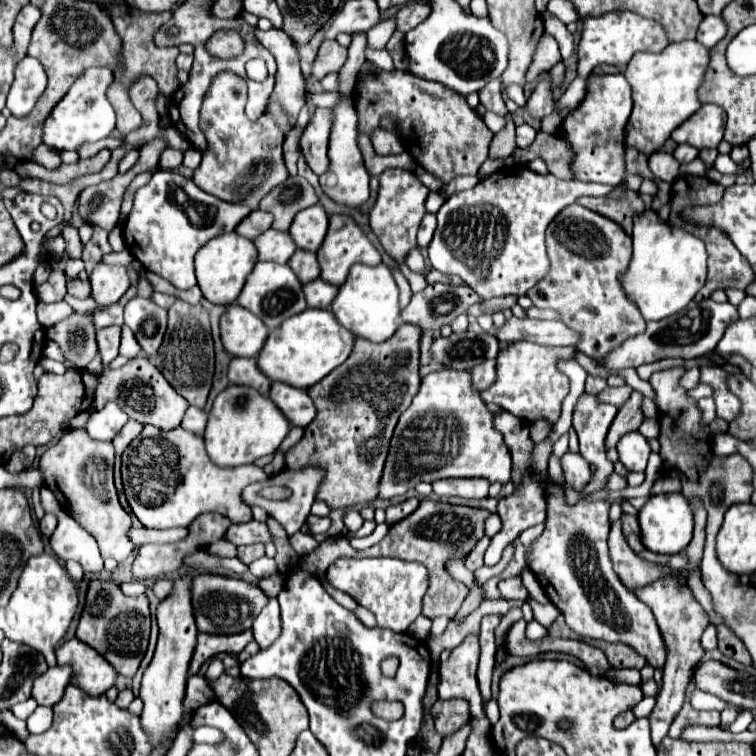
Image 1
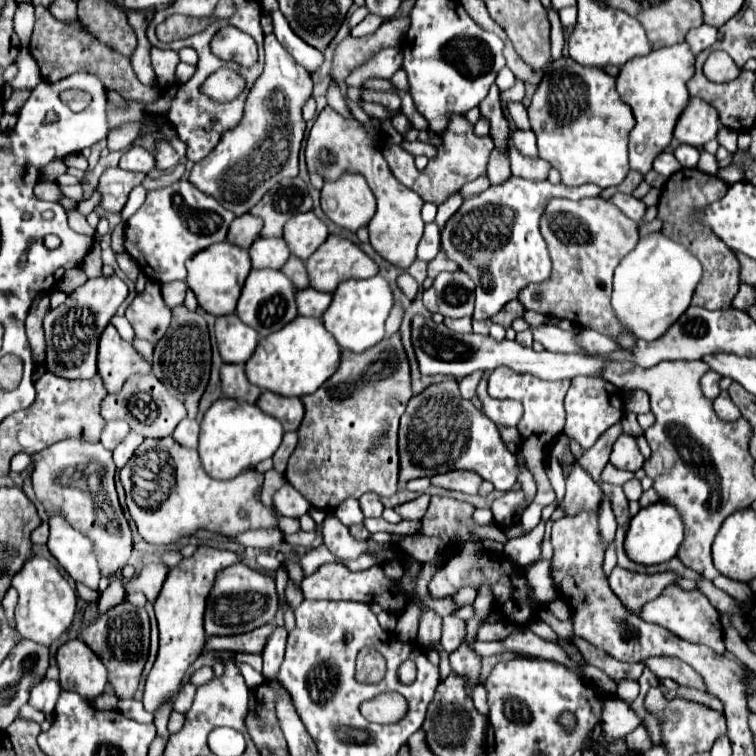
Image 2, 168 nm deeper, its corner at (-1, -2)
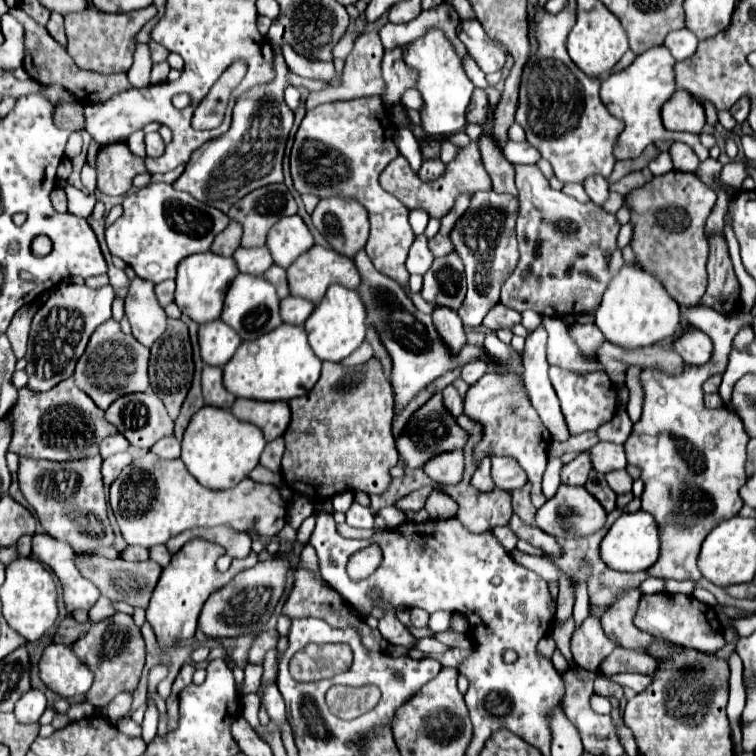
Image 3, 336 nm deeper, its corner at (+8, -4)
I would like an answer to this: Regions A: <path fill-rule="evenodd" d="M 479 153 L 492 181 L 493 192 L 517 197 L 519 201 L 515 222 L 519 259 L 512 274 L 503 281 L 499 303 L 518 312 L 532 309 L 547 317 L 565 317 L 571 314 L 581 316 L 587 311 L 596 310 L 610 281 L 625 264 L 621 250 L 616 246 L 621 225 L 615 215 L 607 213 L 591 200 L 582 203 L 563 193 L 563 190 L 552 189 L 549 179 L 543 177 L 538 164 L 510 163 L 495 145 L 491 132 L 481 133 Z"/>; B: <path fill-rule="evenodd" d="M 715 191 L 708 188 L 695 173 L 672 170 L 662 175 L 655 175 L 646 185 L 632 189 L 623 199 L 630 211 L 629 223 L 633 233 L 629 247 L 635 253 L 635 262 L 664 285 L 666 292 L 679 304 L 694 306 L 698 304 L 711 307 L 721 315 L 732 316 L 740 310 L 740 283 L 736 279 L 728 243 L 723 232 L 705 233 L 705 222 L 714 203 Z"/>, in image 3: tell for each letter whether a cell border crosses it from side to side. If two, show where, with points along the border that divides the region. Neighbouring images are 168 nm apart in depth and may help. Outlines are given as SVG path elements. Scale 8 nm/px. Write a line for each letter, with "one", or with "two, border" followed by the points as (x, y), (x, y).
A: two, border (513, 164), (514, 180), (517, 196)
B: two, border (707, 234), (707, 284), (706, 290), (699, 299), (700, 303)

